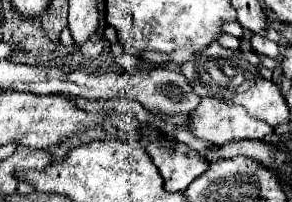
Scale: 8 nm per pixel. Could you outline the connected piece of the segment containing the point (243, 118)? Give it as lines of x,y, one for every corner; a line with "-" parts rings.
205,97
191,113
191,133
213,145
243,139
263,139
273,133
273,127
257,121
245,113
239,105
229,105
211,97

